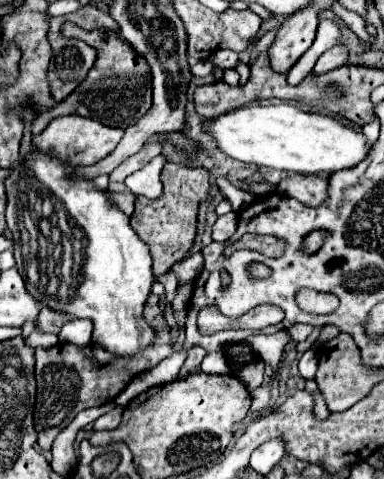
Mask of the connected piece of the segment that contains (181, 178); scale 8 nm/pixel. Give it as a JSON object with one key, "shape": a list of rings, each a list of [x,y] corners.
{"shape":[[[166,163],[164,167],[164,177],[162,177],[162,183],[164,183],[164,191],[158,199],[150,201],[146,197],[136,197],[136,211],[130,219],[130,225],[132,229],[136,231],[136,235],[148,245],[150,249],[150,255],[152,255],[152,271],[154,275],[164,275],[176,261],[180,261],[192,247],[194,243],[194,237],[196,237],[196,215],[198,215],[198,205],[200,201],[208,199],[208,189],[210,189],[210,173],[206,169],[188,169],[188,167],[182,167],[178,163]]]}

